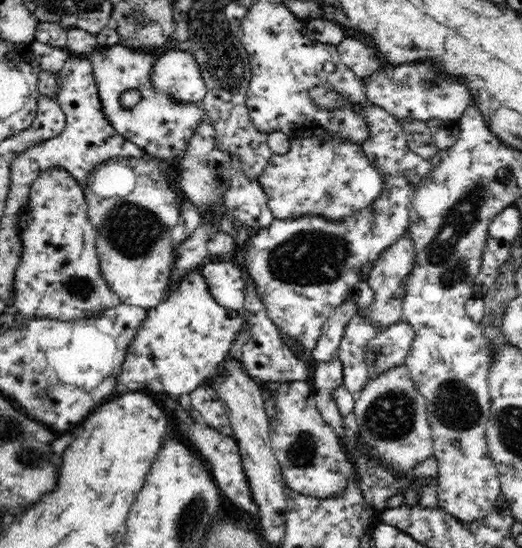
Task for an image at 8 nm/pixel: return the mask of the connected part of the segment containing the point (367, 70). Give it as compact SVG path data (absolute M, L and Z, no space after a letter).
M348 36L336 46L336 49L342 63L349 67L361 81L389 68L382 58L375 54L374 49L353 36Z

